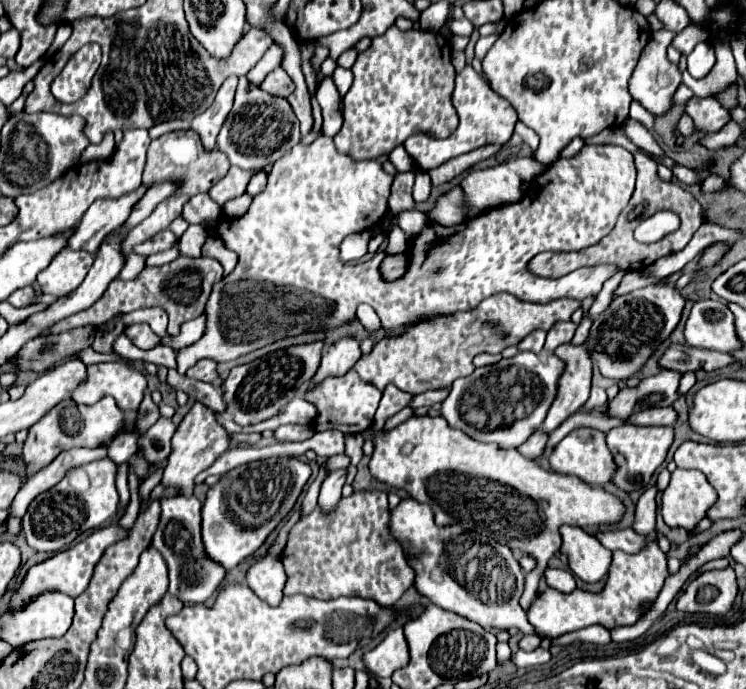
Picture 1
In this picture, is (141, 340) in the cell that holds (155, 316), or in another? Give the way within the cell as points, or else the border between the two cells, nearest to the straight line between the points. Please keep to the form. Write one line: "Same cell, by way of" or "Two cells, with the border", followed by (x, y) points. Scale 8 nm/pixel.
Two cells, with the border (125, 326), (128, 327), (130, 325), (142, 323), (148, 324), (151, 327), (153, 333), (156, 333), (161, 339)

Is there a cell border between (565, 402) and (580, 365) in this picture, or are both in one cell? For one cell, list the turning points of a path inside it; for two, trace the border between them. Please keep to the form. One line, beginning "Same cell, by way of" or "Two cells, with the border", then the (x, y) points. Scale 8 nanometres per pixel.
Same cell, by way of (573, 384)

